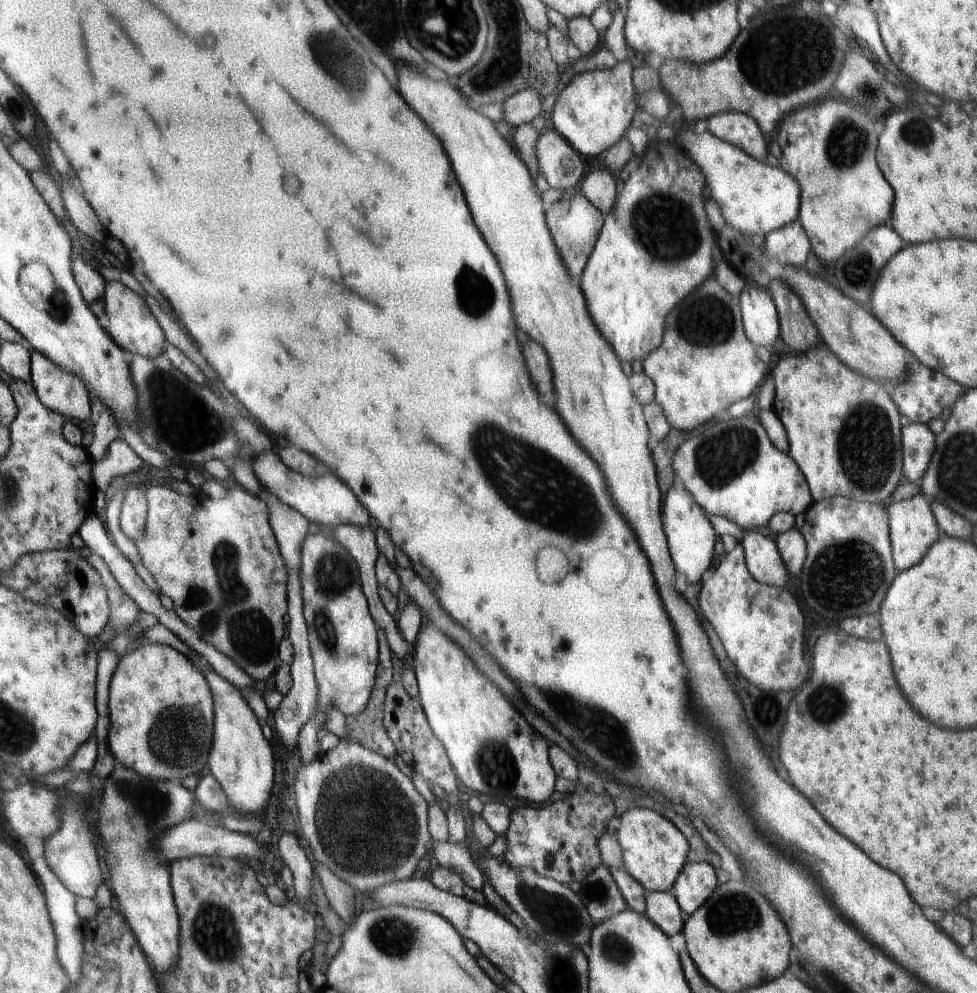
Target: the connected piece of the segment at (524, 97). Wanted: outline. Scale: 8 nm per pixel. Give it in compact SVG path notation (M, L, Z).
M530 89L516 92L503 102L503 119L511 128L519 127L524 123L530 123L537 119L540 112L541 99L539 95Z

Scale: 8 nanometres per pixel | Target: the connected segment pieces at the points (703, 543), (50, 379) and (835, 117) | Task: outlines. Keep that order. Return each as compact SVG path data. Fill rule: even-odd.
M678 482L667 490L665 500L665 535L669 543L669 551L673 557L674 566L680 575L690 584L698 584L702 574L712 564L712 552L716 544L716 531L702 507L695 502L693 495L686 492Z
M33 351L33 383L35 384L40 398L52 410L63 414L68 420L81 422L92 418L92 394L85 382L73 372L60 366L53 358L42 351Z
M830 98L806 106L785 116L778 130L778 146L782 150L780 168L797 179L802 186L802 218L797 221L810 238L811 250L815 256L832 262L838 260L847 250L854 249L866 233L884 224L892 212L894 191L876 166L878 136L868 113L860 106L848 106L842 100Z

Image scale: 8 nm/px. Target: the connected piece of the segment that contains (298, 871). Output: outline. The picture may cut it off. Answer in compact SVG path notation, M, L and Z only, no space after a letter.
M284 832L281 835L277 848L285 865L292 871L293 885L296 890L295 896L307 898L310 901L310 888L315 872L312 870L310 860L308 860L308 854L291 832Z

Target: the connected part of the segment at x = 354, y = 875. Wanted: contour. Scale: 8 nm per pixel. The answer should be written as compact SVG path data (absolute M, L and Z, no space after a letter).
M339 739L334 748L323 748L312 763L298 770L294 782L298 820L312 854L339 879L363 893L369 894L377 886L388 885L398 878L409 879L418 860L426 854L428 844L429 810L426 799L416 789L392 760L356 741Z

